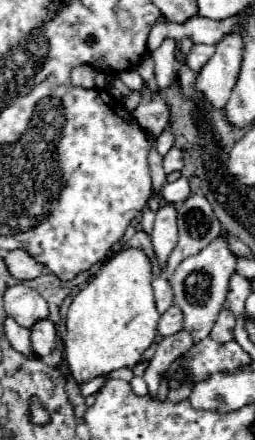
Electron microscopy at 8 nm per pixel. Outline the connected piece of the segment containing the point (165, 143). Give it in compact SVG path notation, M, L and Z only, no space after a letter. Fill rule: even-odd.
M163 131L163 133L155 139L155 148L157 152L165 156L171 149L174 143L174 136L170 131Z

